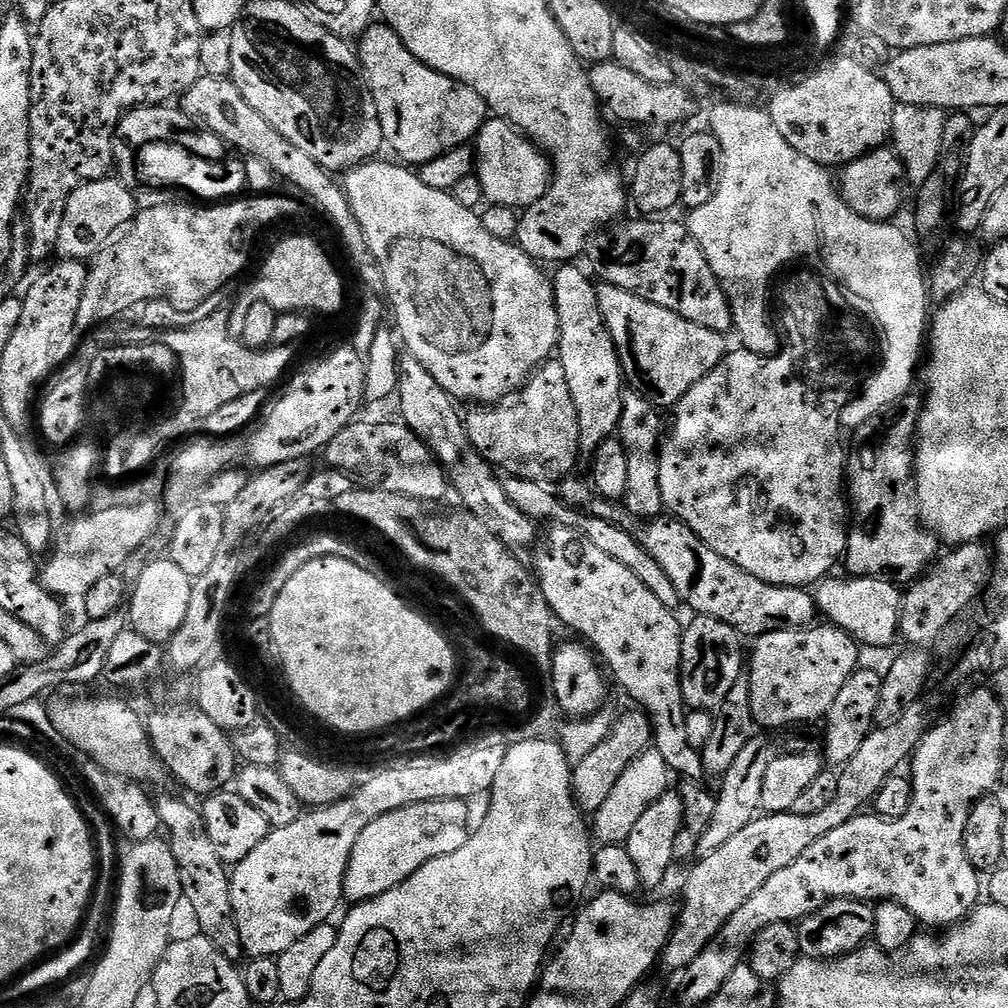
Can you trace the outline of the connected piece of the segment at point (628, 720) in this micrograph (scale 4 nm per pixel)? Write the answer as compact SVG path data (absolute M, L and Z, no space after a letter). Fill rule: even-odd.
M632 710L624 717L617 719L612 725L612 731L608 733L606 739L598 742L586 758L575 761L572 769L572 793L576 795L576 805L585 814L595 814L602 802L610 798L610 790L618 786L618 778L626 774L626 770L637 758L646 751L649 751L653 743L652 723L644 715L643 711Z

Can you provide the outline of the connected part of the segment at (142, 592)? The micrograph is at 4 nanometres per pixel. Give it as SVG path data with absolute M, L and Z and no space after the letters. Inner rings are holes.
M157 558L146 565L134 582L130 592L130 603L126 608L131 631L142 634L142 638L153 640L155 644L167 645L185 621L193 581L193 577L182 574L182 570L178 570L178 566L174 566L174 562L167 558Z

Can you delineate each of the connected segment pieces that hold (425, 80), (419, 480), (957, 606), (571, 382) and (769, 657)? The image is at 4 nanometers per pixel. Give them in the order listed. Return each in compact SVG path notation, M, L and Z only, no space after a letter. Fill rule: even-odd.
M369 24L364 35L359 37L358 55L360 65L364 67L364 77L368 80L368 89L374 94L374 102L378 106L385 145L389 149L392 147L405 165L419 166L458 146L468 144L484 125L484 121L489 119L488 103L474 89L457 80L451 80L446 74L435 72L430 66L414 58L414 54L406 50L402 38L398 38L398 34L389 24Z
M363 418L348 424L342 434L334 434L332 441L323 448L324 464L347 472L353 478L361 476L364 482L385 492L406 494L415 500L440 502L448 494L450 485L443 468L418 436L403 422L396 424L367 424Z
M983 543L962 544L945 551L929 567L923 576L919 577L911 585L909 592L903 593L900 602L900 636L908 639L907 642L912 646L928 646L924 644L936 644L940 640L940 635L979 598L989 587L992 574L994 571L994 556L991 551L984 549Z
M568 262L557 267L552 289L560 327L558 359L562 370L566 370L566 386L570 386L574 410L578 410L578 464L581 469L588 470L592 467L592 457L595 456L598 446L617 435L624 409L626 381L618 350L614 346L614 338L610 338L610 330L606 330L602 310L598 310L598 294L593 277L588 277L582 269L575 268L576 266L575 263Z
M788 628L784 632L771 632L765 636L755 637L753 648L750 648L750 671L747 673L750 682L750 706L754 710L754 718L761 729L789 726L804 726L808 720L827 717L830 706L834 706L834 698L838 698L838 690L846 686L846 682L857 671L861 663L861 645L853 640L841 628Z

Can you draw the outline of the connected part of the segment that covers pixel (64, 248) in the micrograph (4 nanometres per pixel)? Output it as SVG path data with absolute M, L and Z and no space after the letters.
M117 178L86 182L70 194L64 204L64 217L54 232L54 252L62 260L87 261L96 255L109 240L132 223L138 211L133 189Z

